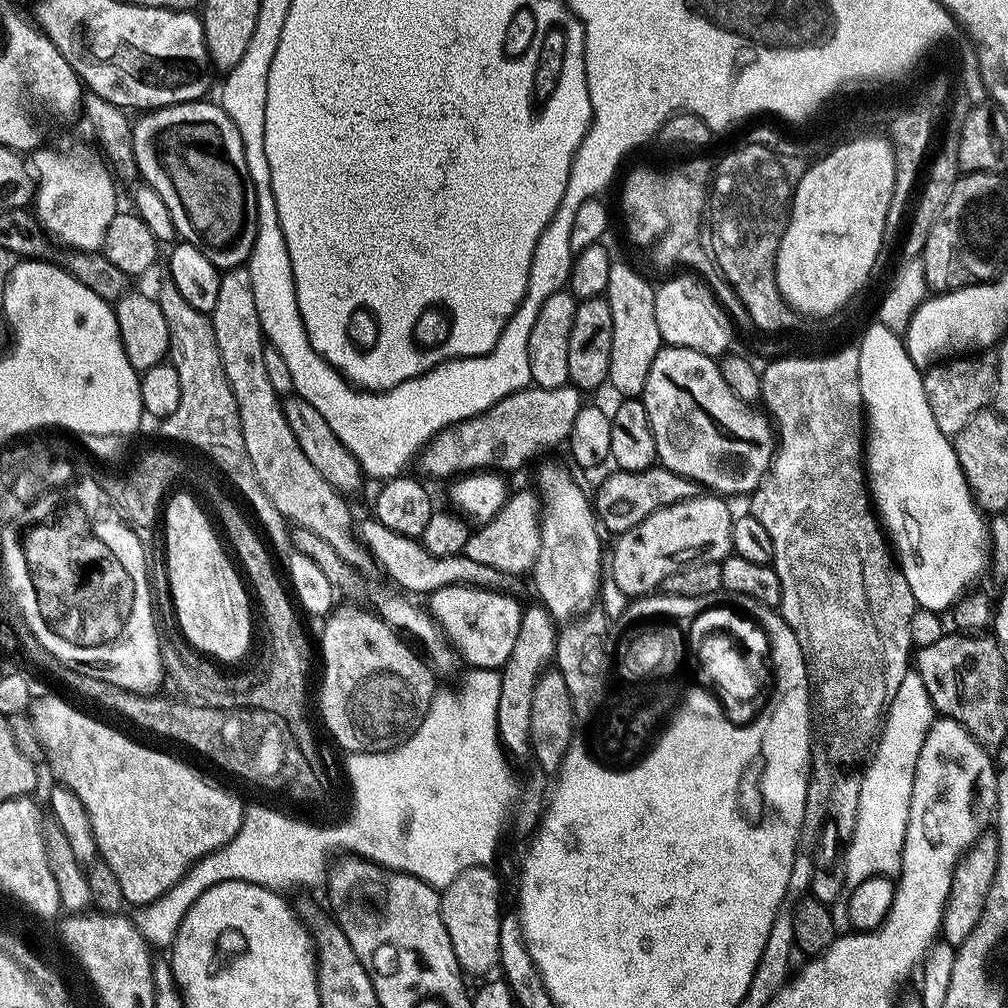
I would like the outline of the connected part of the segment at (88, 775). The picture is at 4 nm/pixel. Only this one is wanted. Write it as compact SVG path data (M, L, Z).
M44 696L33 699L30 705L30 717L41 739L41 744L45 748L47 756L47 767L52 767L52 772L57 776L59 783L65 788L74 790L78 798L82 798L82 804L90 814L90 822L94 826L94 834L98 842L103 863L108 864L114 874L118 874L118 882L122 882L122 894L125 901L132 906L143 906L152 904L155 900L161 900L178 882L182 882L184 875L197 864L199 860L205 860L210 854L222 850L229 842L236 837L238 830L242 830L246 804L240 800L235 800L224 788L215 788L208 780L203 780L194 769L188 764L183 764L180 760L175 760L172 756L167 756L164 752L155 752L152 748L143 748L140 744L135 744L128 736L123 736L120 732L115 732L108 724L103 724L100 720L95 720L92 716L87 716L84 712L79 712L72 704L67 704L60 696Z

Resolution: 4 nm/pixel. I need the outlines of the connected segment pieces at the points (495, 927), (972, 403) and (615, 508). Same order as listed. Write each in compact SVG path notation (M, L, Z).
M491 867L471 868L466 870L450 887L443 889L440 905L446 922L446 930L450 930L450 940L454 942L458 962L469 977L484 976L487 972L496 972L500 962L500 880L492 873Z
M956 358L927 369L924 377L926 397L942 434L955 438L979 412L993 403L996 390L996 368L980 358Z
M653 466L642 470L641 472L622 472L613 471L613 476L608 476L600 484L596 496L594 492L594 511L598 517L599 523L605 529L608 528L613 532L613 537L619 538L625 536L630 530L637 528L646 518L650 518L650 514L654 514L658 510L662 510L666 506L674 506L678 502L686 502L694 499L695 496L701 495L701 485L696 484L693 480L687 480L684 476L674 474L669 468L663 466Z

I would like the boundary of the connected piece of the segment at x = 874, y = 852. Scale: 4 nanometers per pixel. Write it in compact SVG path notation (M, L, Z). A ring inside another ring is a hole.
M910 674L906 682L902 682L902 690L898 690L898 698L894 698L892 708L888 712L888 720L884 723L884 736L880 740L880 748L872 757L862 782L862 802L858 810L858 826L848 848L848 864L846 863L845 882L849 889L862 886L862 882L873 880L876 876L895 877L904 862L906 832L910 826L910 806L914 798L914 778L918 758L922 754L922 746L930 734L932 725L936 723L938 713L932 707L932 699L922 682L922 678Z

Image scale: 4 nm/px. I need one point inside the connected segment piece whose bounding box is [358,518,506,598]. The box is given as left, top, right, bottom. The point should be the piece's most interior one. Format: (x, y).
(405, 561)

